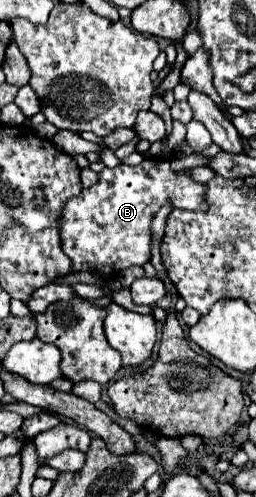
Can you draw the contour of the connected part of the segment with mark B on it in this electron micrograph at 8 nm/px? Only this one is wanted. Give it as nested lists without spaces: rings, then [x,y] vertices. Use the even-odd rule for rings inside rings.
[[[171,156],[171,158],[145,158],[139,166],[119,164],[117,168],[103,168],[103,172],[99,174],[99,182],[97,182],[95,186],[85,188],[79,198],[71,198],[71,200],[67,202],[67,206],[63,208],[61,234],[63,234],[63,252],[71,258],[71,262],[73,262],[73,266],[71,266],[73,272],[81,272],[81,270],[97,270],[97,272],[101,272],[101,274],[105,274],[105,270],[109,270],[109,272],[121,272],[121,270],[125,270],[125,268],[129,268],[129,266],[135,266],[135,264],[137,264],[137,266],[143,266],[145,262],[149,262],[149,260],[151,260],[151,224],[153,224],[155,214],[163,208],[165,202],[171,202],[173,208],[187,208],[187,210],[201,210],[201,212],[207,210],[207,200],[205,200],[207,184],[193,180],[193,178],[191,178],[191,168],[183,168],[183,170],[173,172],[173,170],[171,170],[171,160],[173,160],[173,156]]]

